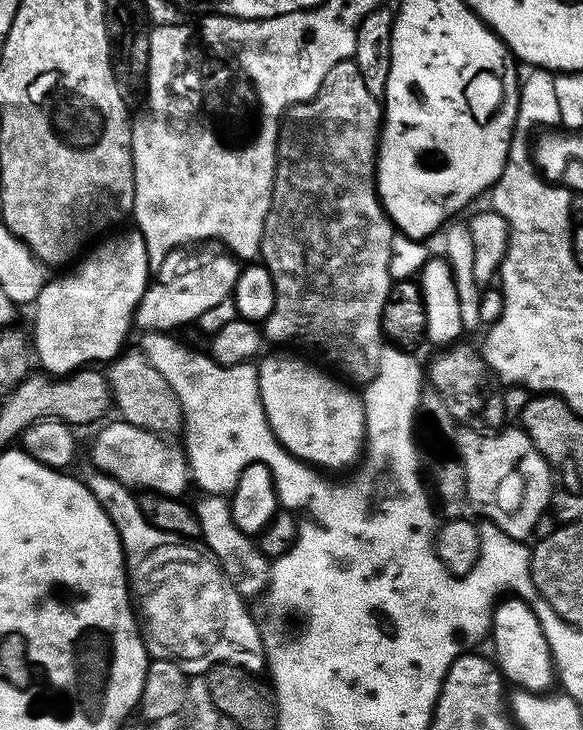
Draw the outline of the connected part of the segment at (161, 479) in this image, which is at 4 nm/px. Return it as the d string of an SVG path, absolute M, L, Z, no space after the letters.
M117 420L110 424L105 423L104 427L94 438L90 448L90 456L92 458L92 466L103 472L105 475L114 477L121 485L129 490L136 488L144 488L148 492L153 492L162 496L183 497L184 491L188 488L188 475L190 469L188 467L188 457L183 451L180 452L165 437L158 432L150 432L135 427L132 423L126 423L123 420Z

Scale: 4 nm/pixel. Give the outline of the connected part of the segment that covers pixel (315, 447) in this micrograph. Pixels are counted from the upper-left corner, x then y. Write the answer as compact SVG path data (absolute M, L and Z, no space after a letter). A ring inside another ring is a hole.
M266 356L259 361L256 377L260 401L277 442L283 448L290 446L290 455L317 469L351 469L362 456L358 446L365 446L361 397L343 388L339 379L331 380L315 363L307 364L296 356Z

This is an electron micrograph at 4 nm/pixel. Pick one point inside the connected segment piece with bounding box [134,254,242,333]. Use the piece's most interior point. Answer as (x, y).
(182, 299)

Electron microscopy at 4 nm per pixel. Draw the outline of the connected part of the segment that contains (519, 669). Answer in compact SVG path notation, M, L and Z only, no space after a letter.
M516 596L499 601L493 608L490 641L494 646L495 663L501 675L515 687L537 694L545 693L554 682L554 659L548 637L543 632L531 605Z

